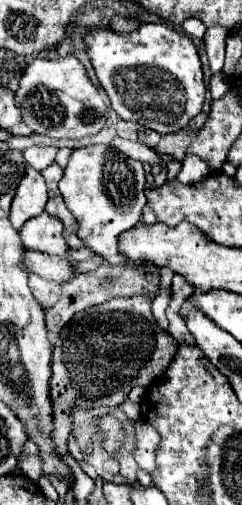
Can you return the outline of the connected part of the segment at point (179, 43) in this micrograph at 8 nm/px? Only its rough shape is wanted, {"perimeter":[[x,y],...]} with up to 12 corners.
{"perimeter":[[165,24],[83,36],[119,118],[165,136],[203,110],[197,46]]}

